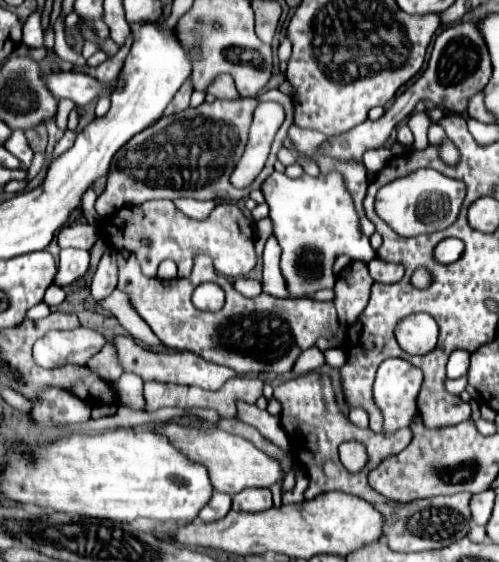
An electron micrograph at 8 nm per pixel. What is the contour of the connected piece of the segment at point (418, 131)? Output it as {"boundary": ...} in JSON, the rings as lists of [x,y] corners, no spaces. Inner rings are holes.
{"boundary":[[[421,110],[421,112],[413,112],[411,116],[409,116],[409,128],[411,128],[411,132],[413,132],[413,136],[415,136],[415,142],[413,142],[413,150],[423,150],[423,148],[427,148],[427,130],[429,130],[429,126],[433,124],[431,122],[431,118],[429,118],[429,114],[425,112],[425,110]]]}

